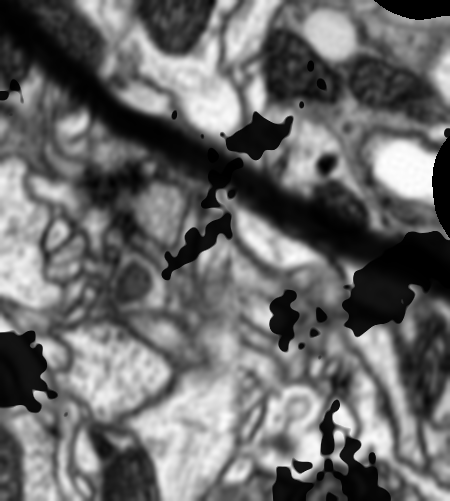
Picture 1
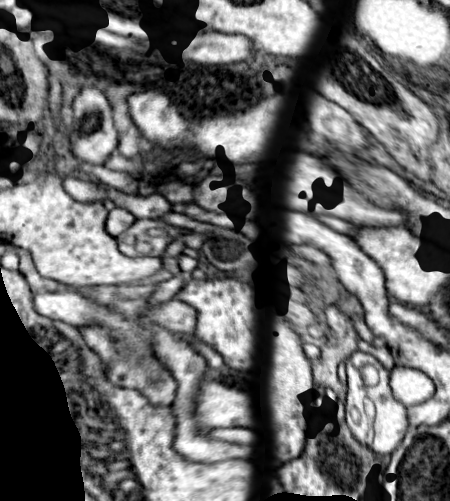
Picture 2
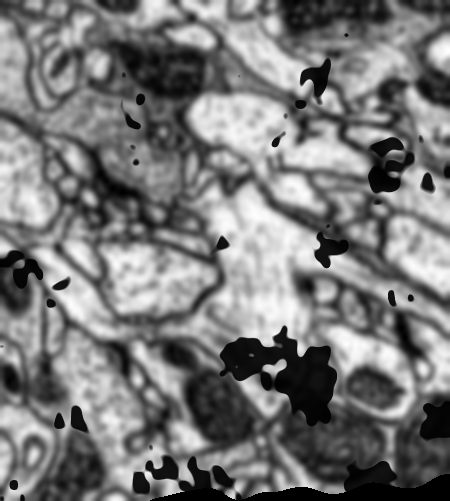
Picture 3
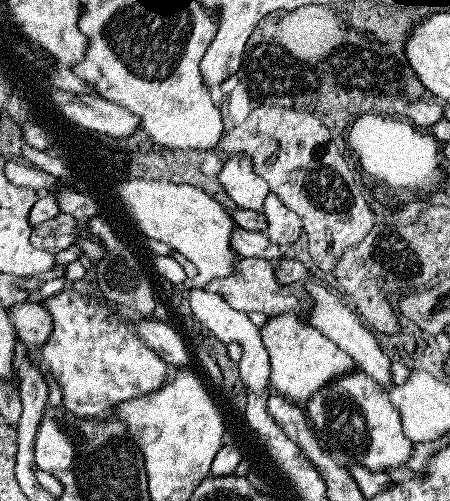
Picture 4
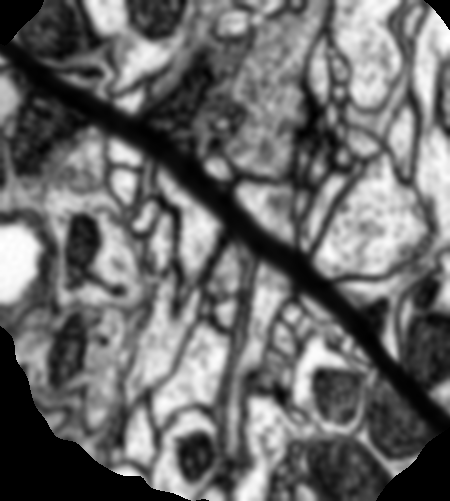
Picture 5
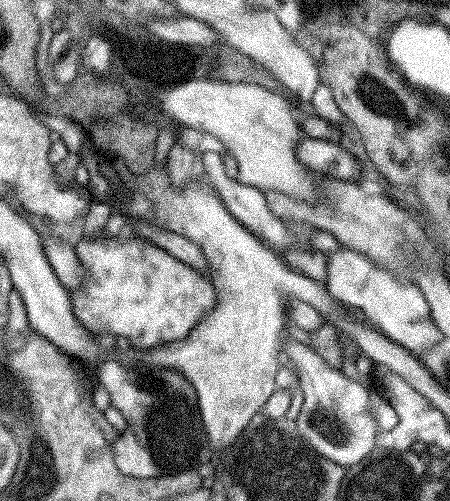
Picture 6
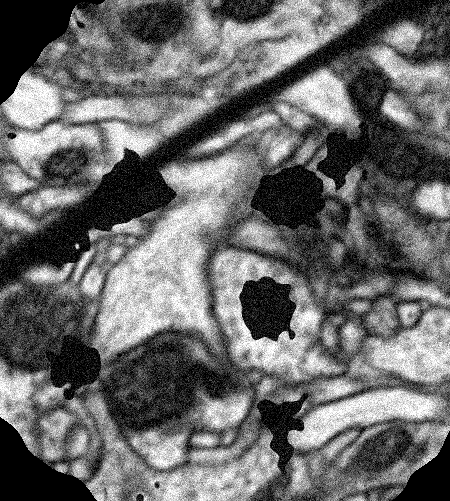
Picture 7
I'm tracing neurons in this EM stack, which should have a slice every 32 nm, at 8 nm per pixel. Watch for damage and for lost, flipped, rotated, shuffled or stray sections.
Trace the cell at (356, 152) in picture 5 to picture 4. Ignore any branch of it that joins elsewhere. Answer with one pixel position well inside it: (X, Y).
(63, 258)

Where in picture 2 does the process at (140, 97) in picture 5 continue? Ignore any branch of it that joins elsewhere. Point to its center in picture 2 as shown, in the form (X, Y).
(204, 47)

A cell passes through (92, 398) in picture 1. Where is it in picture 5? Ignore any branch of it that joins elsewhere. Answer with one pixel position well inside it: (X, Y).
(377, 225)

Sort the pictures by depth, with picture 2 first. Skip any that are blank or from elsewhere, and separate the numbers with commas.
2, 4, 1, 7, 6, 3, 5

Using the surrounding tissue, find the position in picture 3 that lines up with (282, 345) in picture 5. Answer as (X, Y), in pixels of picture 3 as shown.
(363, 309)

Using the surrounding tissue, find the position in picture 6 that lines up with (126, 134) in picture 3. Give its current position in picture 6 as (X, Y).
(113, 111)

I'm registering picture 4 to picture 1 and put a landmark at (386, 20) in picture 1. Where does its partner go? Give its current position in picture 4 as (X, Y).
(369, 6)

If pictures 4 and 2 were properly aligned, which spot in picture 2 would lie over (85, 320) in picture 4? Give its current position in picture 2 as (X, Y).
(217, 296)

